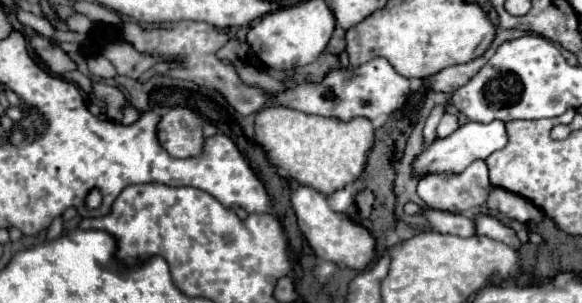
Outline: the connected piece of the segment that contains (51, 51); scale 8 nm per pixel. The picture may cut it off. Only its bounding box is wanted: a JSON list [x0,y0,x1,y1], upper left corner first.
[30,37,76,75]

